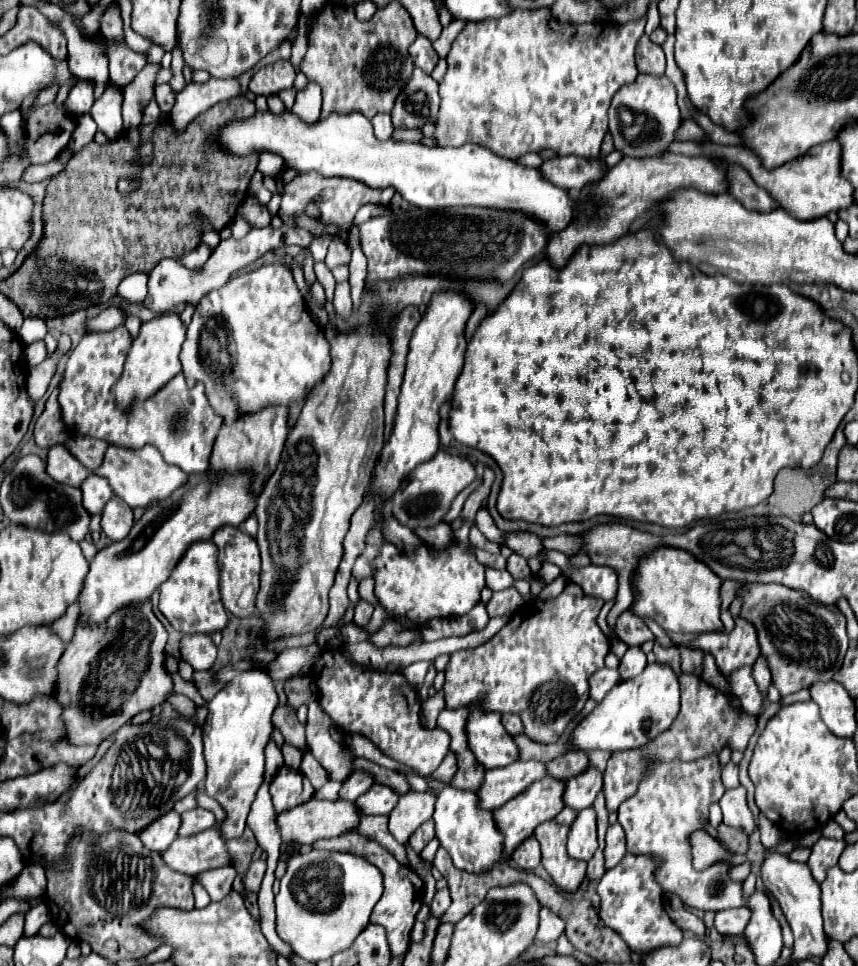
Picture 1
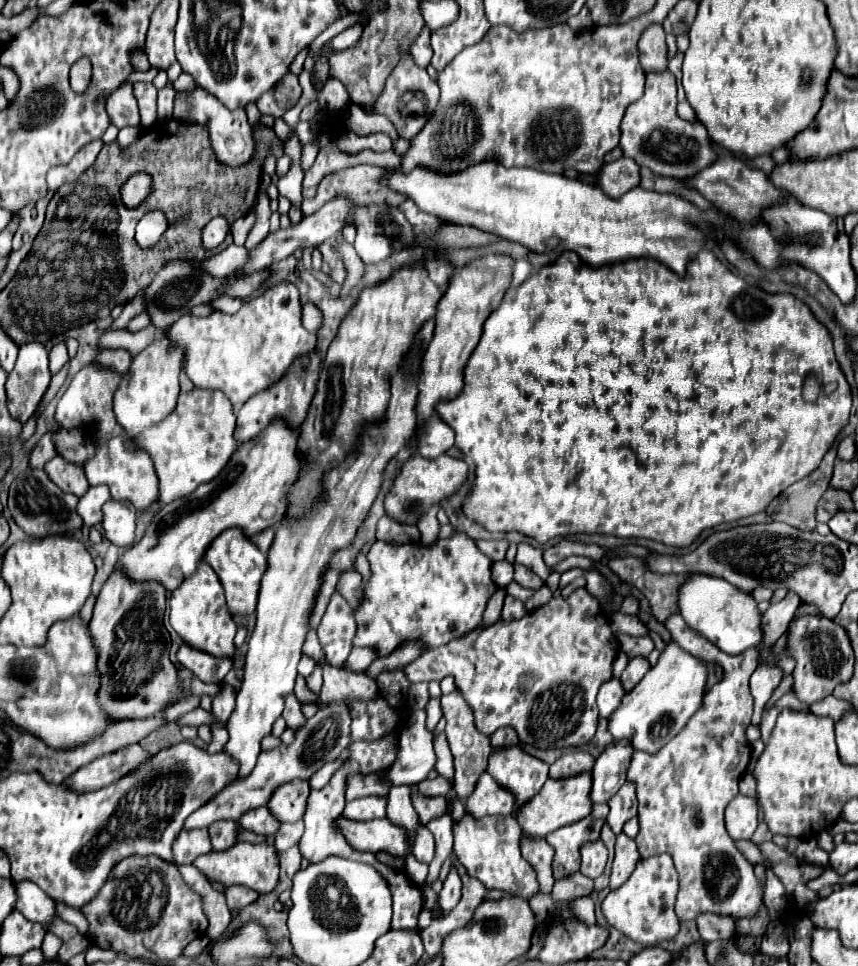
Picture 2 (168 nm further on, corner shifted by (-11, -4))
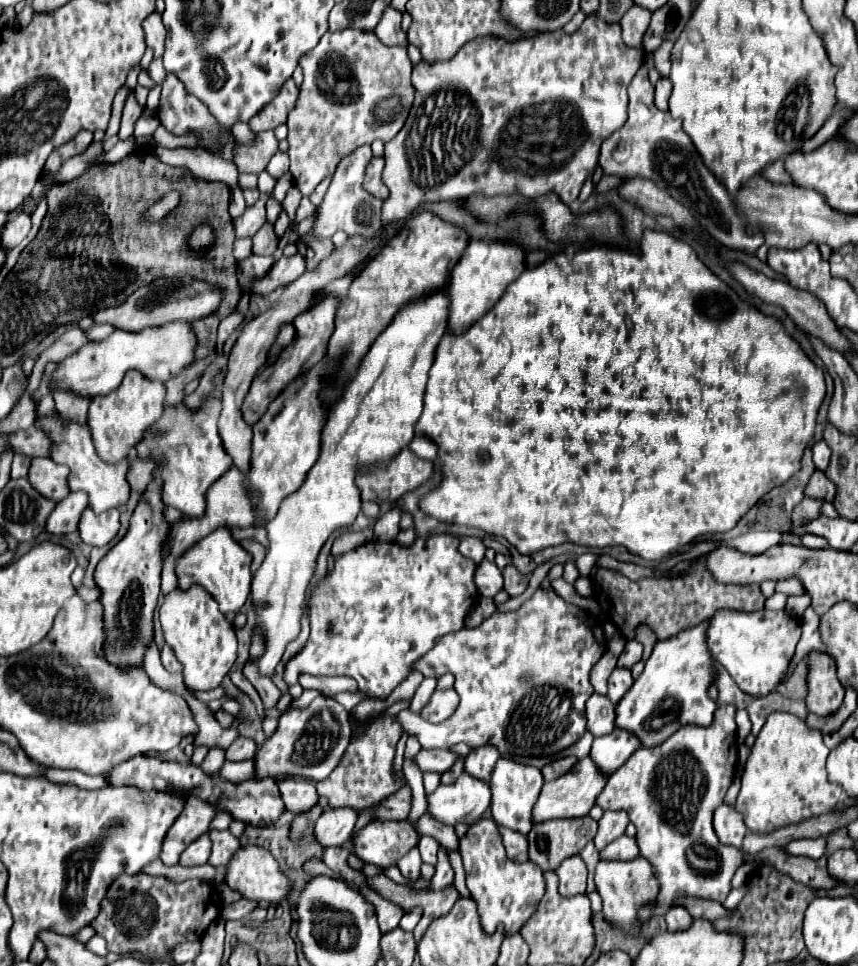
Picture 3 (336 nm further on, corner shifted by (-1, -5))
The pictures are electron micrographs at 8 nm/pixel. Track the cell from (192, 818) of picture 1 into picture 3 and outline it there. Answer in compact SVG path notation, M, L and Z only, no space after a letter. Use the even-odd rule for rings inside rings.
M209 831L209 837L213 841L213 853L209 863L213 867L225 867L229 863L229 857L239 849L239 839L233 837L229 831Z

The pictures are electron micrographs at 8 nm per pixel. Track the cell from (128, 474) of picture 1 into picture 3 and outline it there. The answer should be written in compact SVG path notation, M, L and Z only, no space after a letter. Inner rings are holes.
M37 415L35 425L39 429L43 429L45 433L49 433L49 437L53 437L53 453L49 453L49 457L55 463L63 463L71 469L71 473L67 477L69 491L85 491L89 495L89 507L95 513L103 513L107 509L127 503L129 483L127 483L125 475L129 469L129 459L123 459L117 465L103 463L99 459L99 455L95 453L89 429L77 421L65 421L61 415L45 415L45 417Z

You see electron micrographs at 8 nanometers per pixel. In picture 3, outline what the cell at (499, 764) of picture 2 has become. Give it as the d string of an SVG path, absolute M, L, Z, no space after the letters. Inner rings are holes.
M501 757L495 765L493 777L491 777L491 811L493 811L493 819L497 825L513 829L517 833L527 835L533 827L533 805L537 803L537 797L541 793L543 787L543 775L537 767L533 765L523 765L523 763L515 763L511 759Z

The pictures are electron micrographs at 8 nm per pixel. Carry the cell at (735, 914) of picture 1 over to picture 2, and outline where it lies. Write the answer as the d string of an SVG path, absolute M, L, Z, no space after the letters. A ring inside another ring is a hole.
M703 914L697 918L697 926L699 926L699 934L705 942L731 940L735 936L735 918L733 916Z

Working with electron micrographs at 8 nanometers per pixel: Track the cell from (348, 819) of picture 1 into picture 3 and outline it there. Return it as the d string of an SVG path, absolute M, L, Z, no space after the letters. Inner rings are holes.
M371 821L353 841L363 863L391 867L417 845L419 833L407 821Z

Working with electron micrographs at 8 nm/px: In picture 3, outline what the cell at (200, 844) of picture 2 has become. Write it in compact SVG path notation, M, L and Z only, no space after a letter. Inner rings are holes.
M201 835L197 841L193 841L183 853L181 853L181 865L183 867L195 867L195 865L205 865L211 853L211 841L209 835Z

